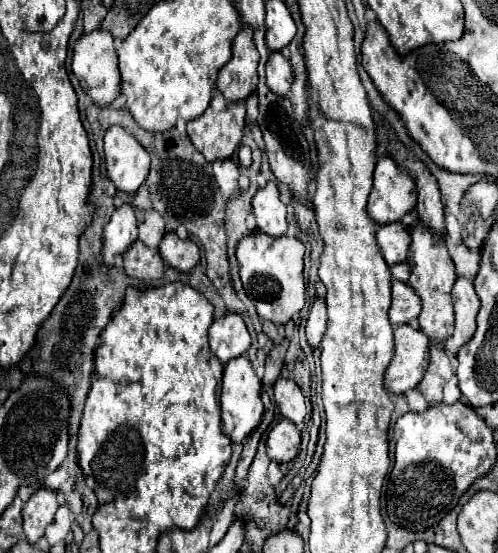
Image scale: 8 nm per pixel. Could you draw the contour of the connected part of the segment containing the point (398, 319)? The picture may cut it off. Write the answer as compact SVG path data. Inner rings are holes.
M392 281L392 307L390 307L390 323L402 325L410 323L420 315L420 295L408 287L408 283Z

